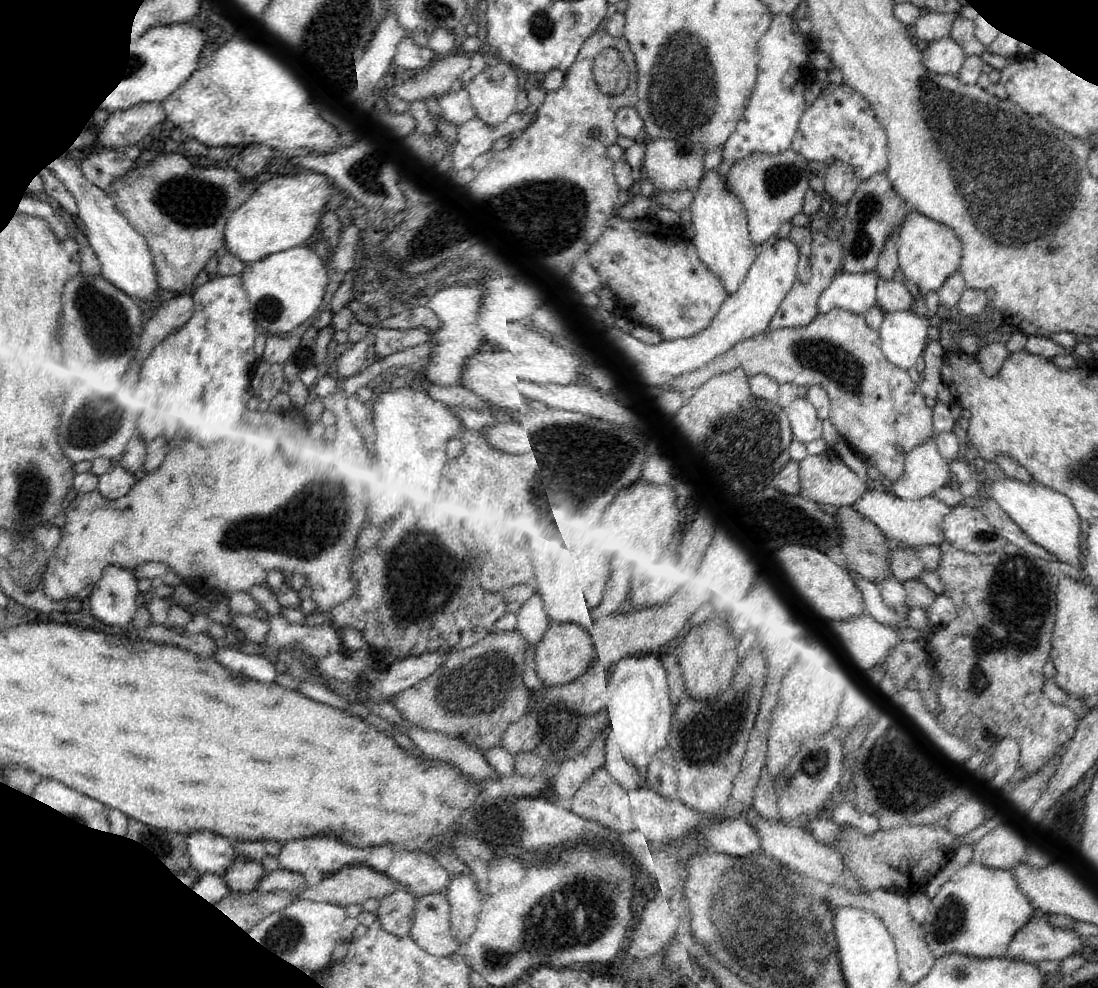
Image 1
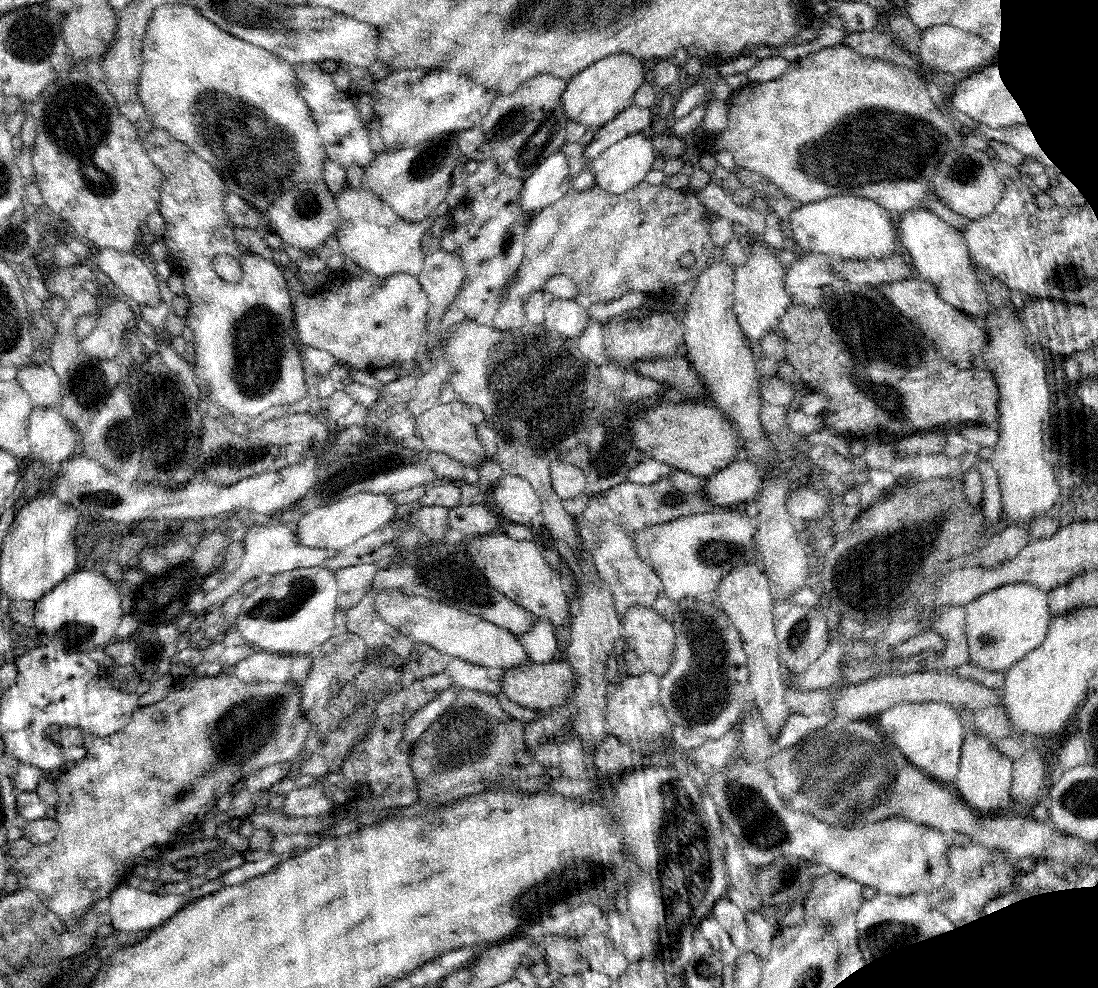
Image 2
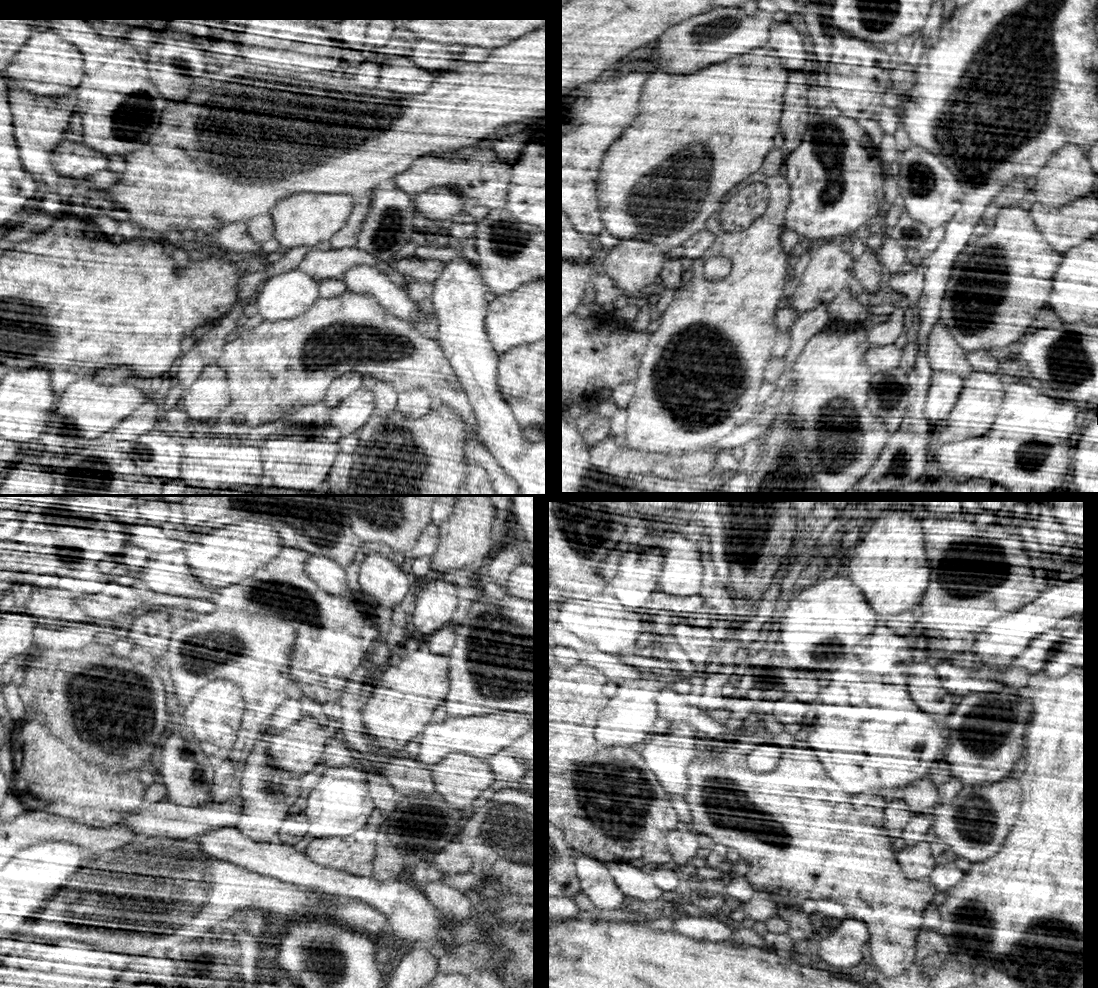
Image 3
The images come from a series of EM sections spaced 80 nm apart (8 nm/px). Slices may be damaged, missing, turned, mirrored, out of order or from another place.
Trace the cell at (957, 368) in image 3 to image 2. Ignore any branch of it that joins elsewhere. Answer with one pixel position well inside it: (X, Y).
(42, 384)

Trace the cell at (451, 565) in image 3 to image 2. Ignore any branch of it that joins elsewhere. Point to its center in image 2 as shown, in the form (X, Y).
(446, 428)

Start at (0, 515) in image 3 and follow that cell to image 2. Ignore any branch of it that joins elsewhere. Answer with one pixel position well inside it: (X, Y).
(955, 333)

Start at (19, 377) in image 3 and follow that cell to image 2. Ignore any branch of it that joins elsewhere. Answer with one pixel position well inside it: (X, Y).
(937, 249)

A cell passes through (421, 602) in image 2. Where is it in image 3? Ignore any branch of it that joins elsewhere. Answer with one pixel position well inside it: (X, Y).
(479, 737)

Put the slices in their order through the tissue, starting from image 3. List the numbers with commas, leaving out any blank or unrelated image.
3, 1, 2

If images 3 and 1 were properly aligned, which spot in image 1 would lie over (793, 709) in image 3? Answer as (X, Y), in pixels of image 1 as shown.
(266, 382)

